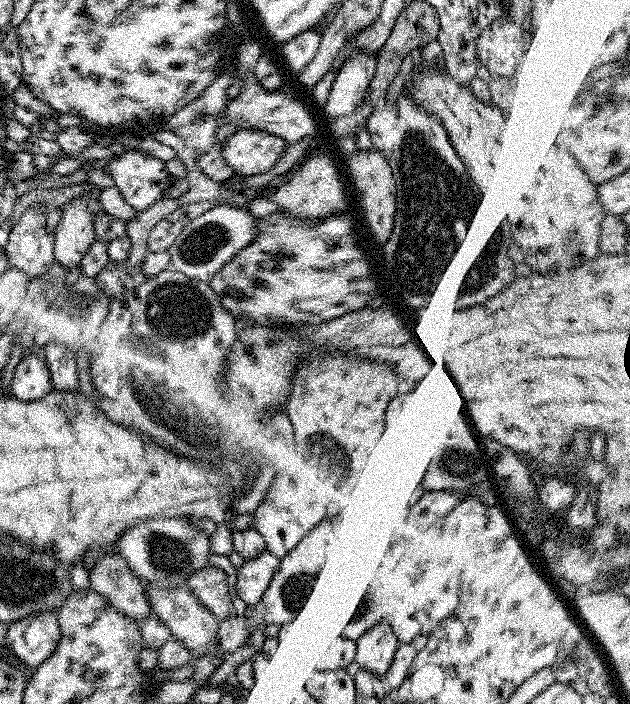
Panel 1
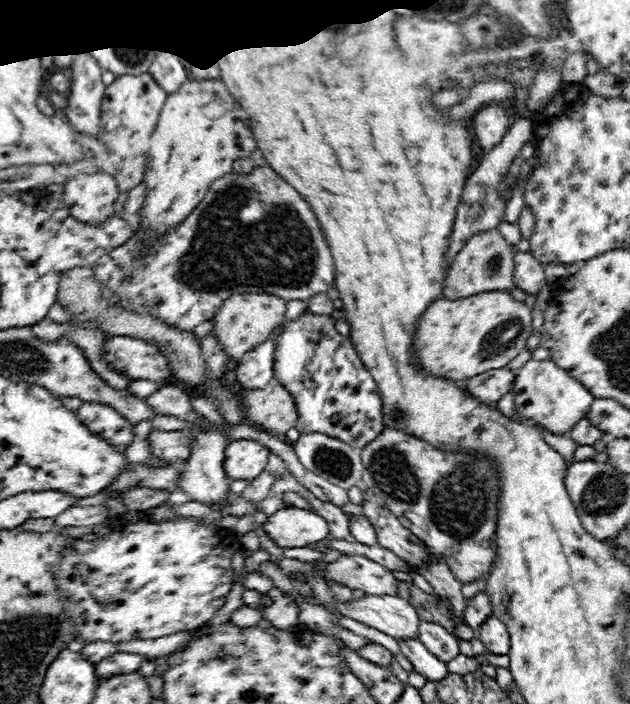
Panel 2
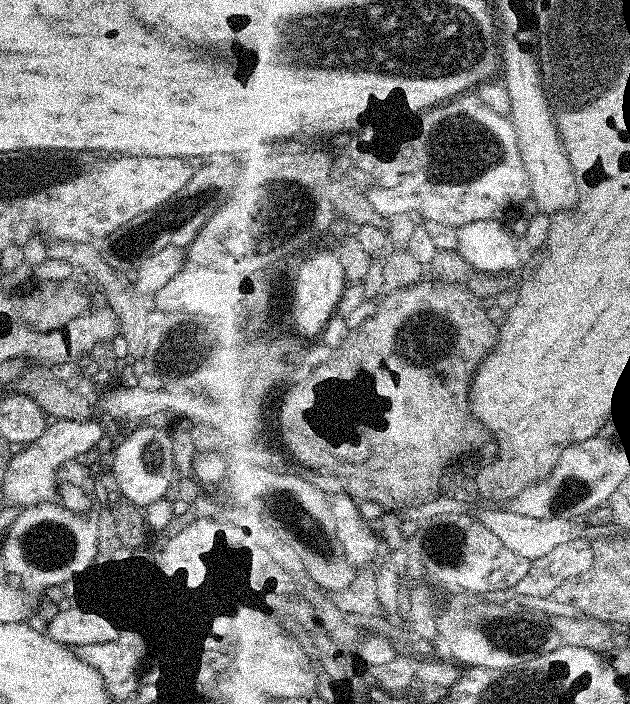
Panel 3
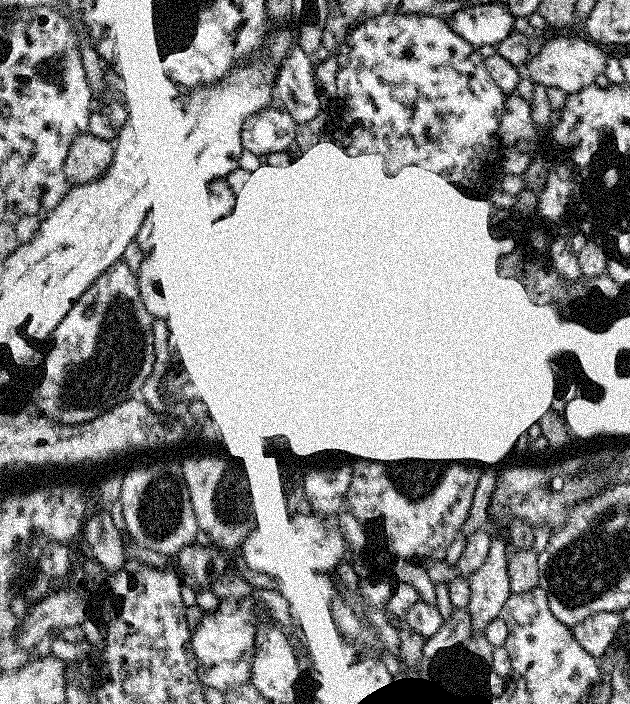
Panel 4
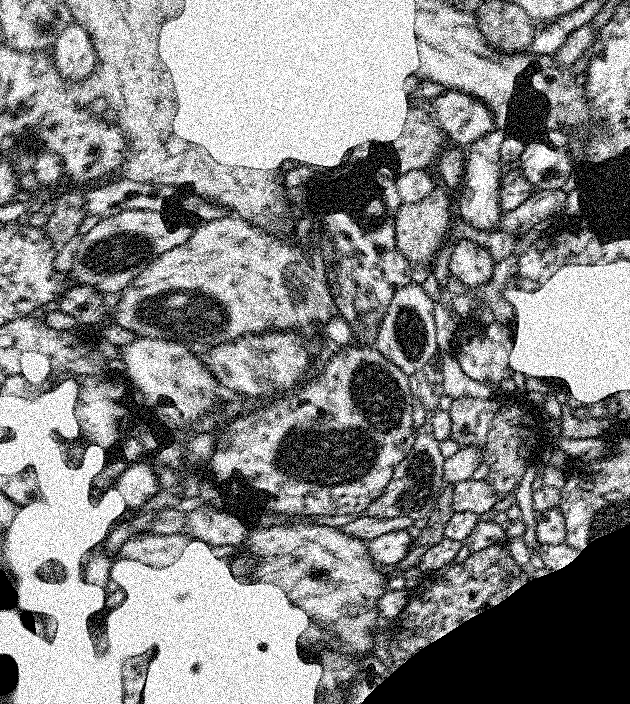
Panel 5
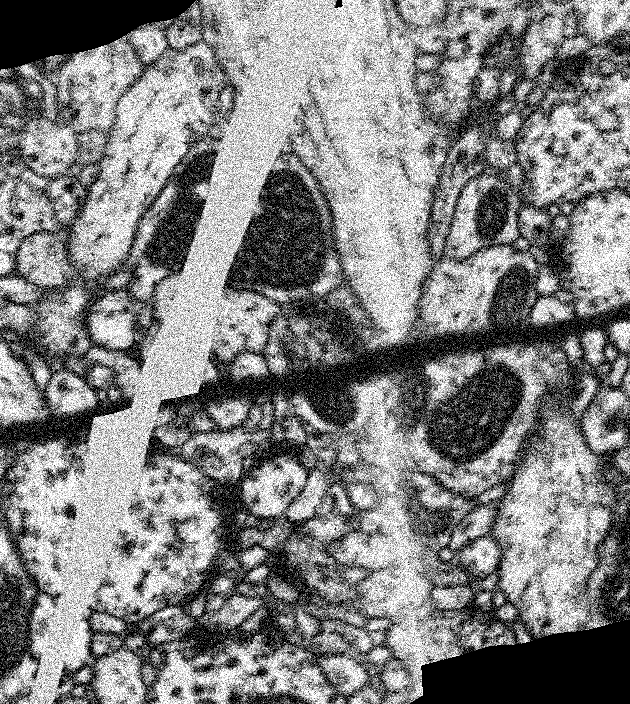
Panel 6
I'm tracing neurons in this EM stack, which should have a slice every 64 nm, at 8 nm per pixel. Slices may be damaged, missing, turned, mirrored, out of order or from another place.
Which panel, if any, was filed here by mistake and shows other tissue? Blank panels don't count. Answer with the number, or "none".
3

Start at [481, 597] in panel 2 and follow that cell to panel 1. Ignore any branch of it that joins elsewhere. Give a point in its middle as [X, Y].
[65, 376]

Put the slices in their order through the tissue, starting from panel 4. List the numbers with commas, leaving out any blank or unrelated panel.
4, 5, 6, 1, 2

